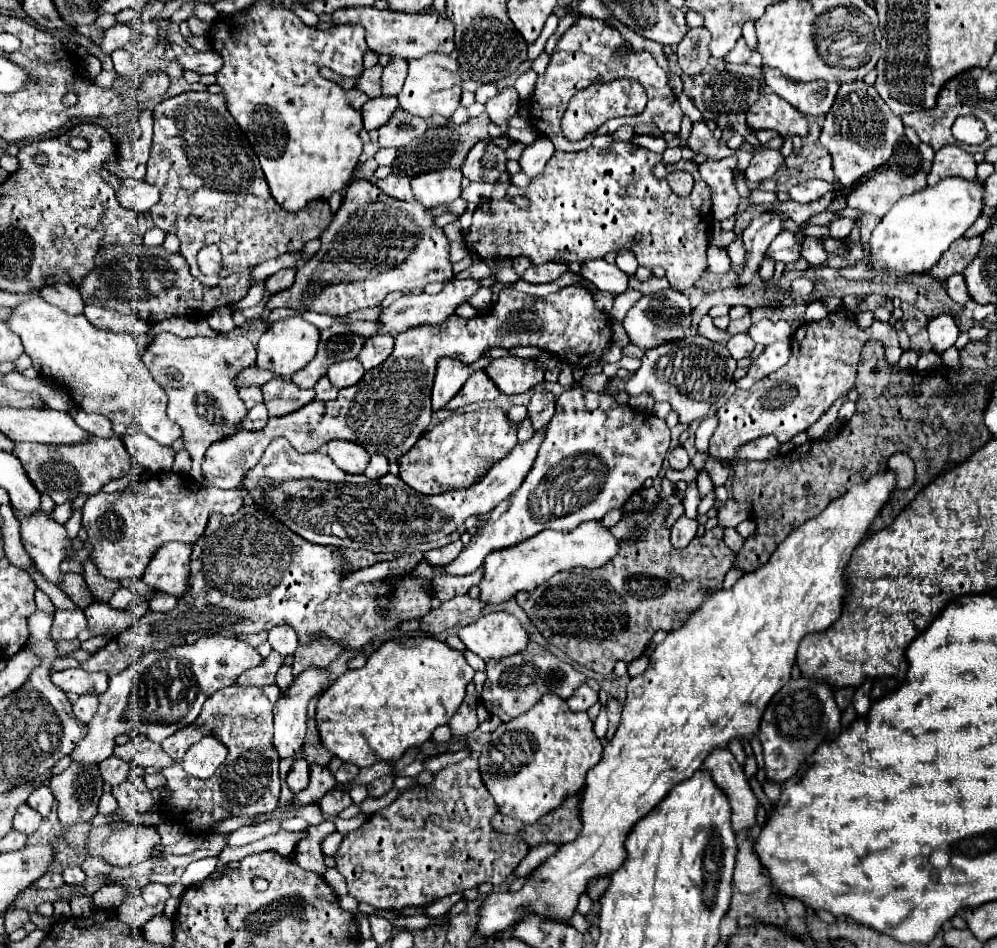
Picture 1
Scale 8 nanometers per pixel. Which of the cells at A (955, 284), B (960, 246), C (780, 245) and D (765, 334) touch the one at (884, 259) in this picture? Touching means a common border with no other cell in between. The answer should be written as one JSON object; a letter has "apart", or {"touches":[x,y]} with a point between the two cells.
{"A":"apart","B":{"touches":[942,255]},"C":"apart","D":"apart"}

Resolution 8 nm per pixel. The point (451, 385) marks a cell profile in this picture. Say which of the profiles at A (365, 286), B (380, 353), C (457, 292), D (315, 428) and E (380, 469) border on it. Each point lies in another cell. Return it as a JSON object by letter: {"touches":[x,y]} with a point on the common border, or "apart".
{"A":"apart","B":"apart","C":"apart","D":{"touches":[435,372]},"E":"apart"}

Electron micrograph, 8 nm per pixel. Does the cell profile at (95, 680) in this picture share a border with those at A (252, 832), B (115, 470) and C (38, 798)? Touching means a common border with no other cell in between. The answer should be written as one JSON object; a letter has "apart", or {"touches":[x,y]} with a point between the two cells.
{"A":"apart","B":"apart","C":"apart"}

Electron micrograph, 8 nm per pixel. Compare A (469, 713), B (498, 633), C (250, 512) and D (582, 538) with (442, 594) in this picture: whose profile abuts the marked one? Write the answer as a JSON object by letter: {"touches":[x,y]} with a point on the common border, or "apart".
{"A":"apart","B":"apart","C":{"touches":[432,590]},"D":{"touches":[482,575]}}

